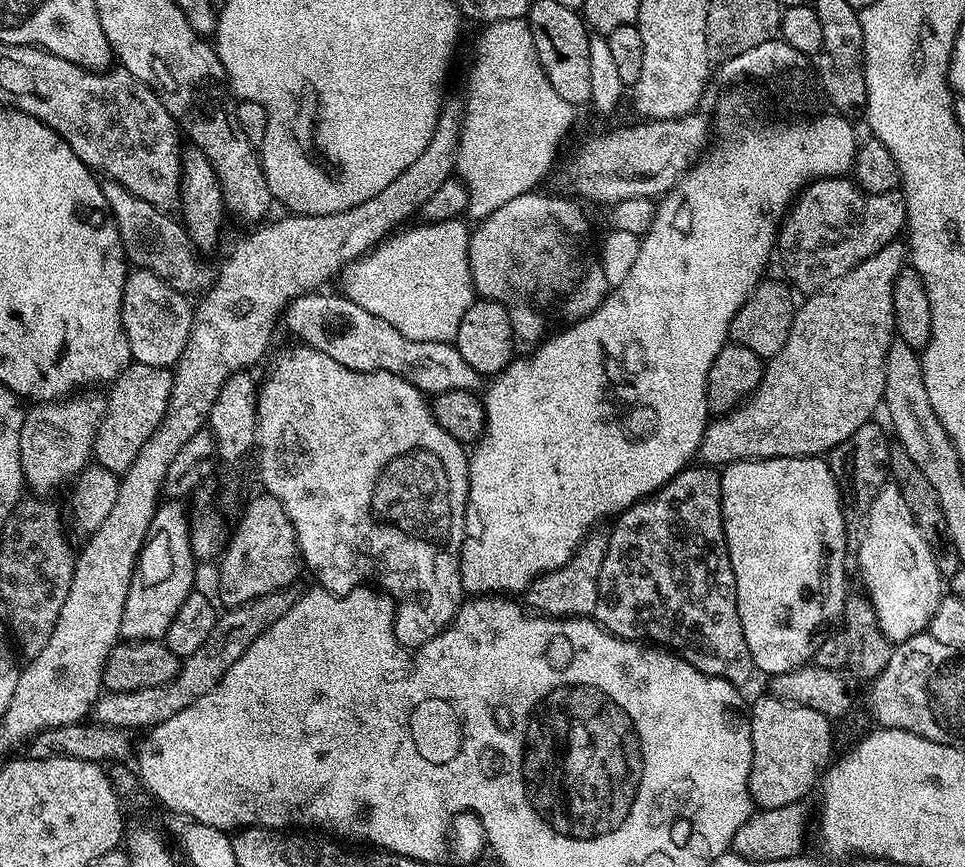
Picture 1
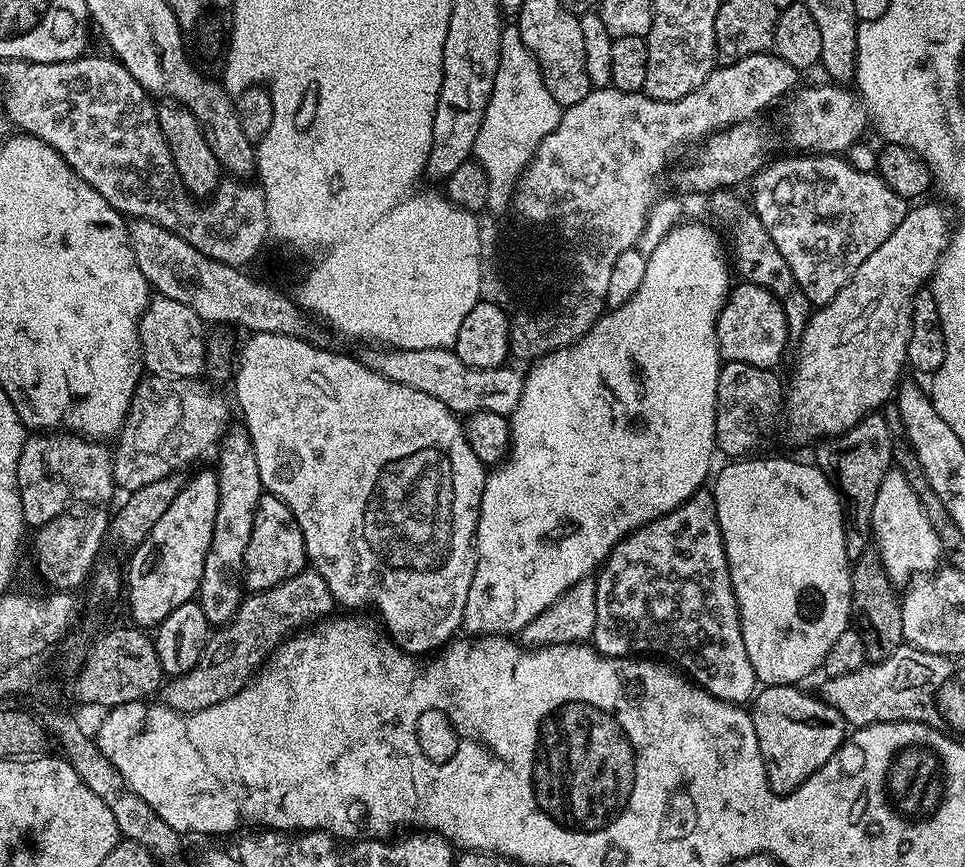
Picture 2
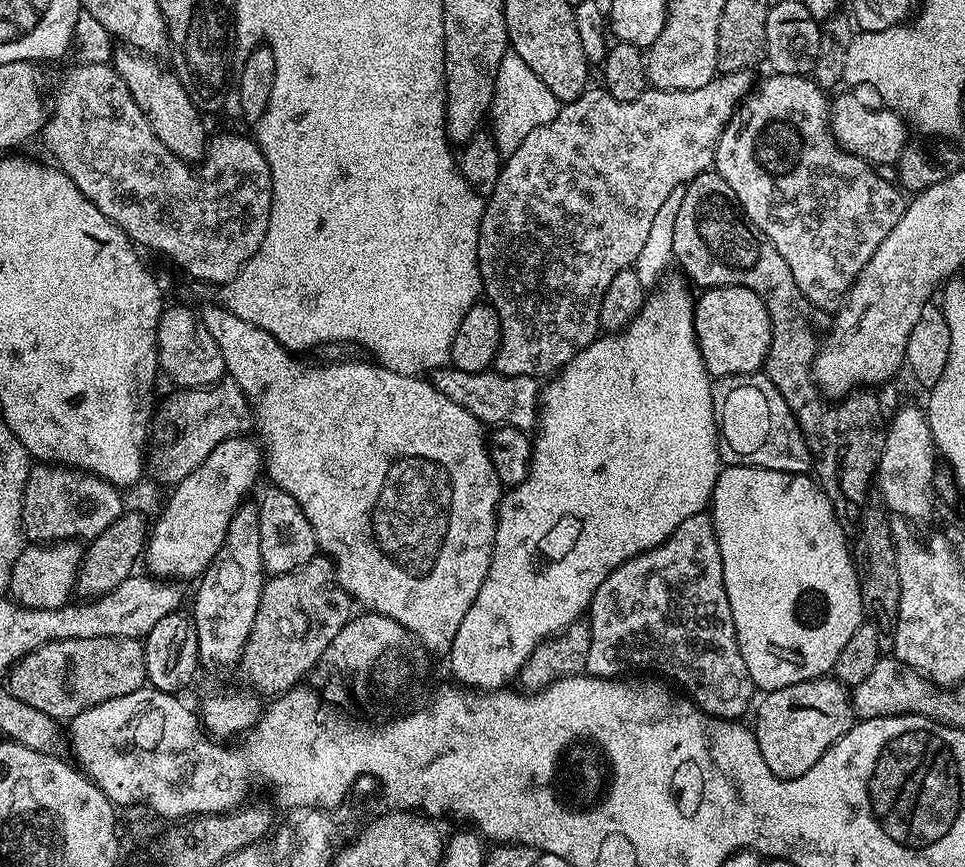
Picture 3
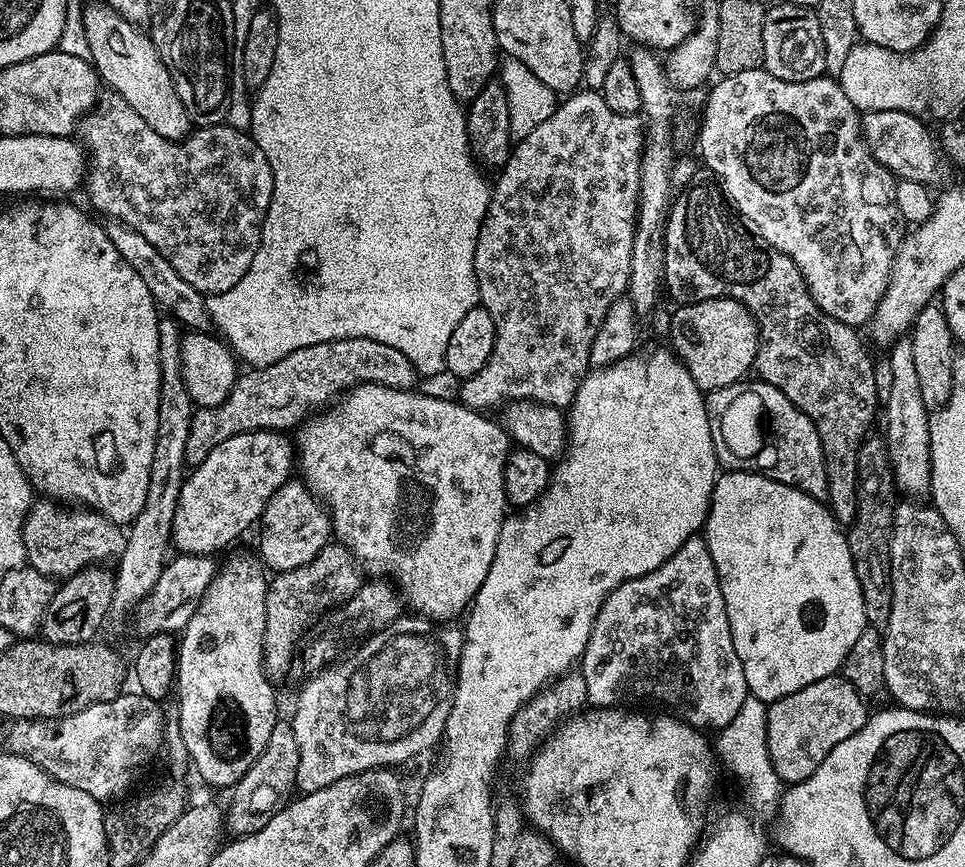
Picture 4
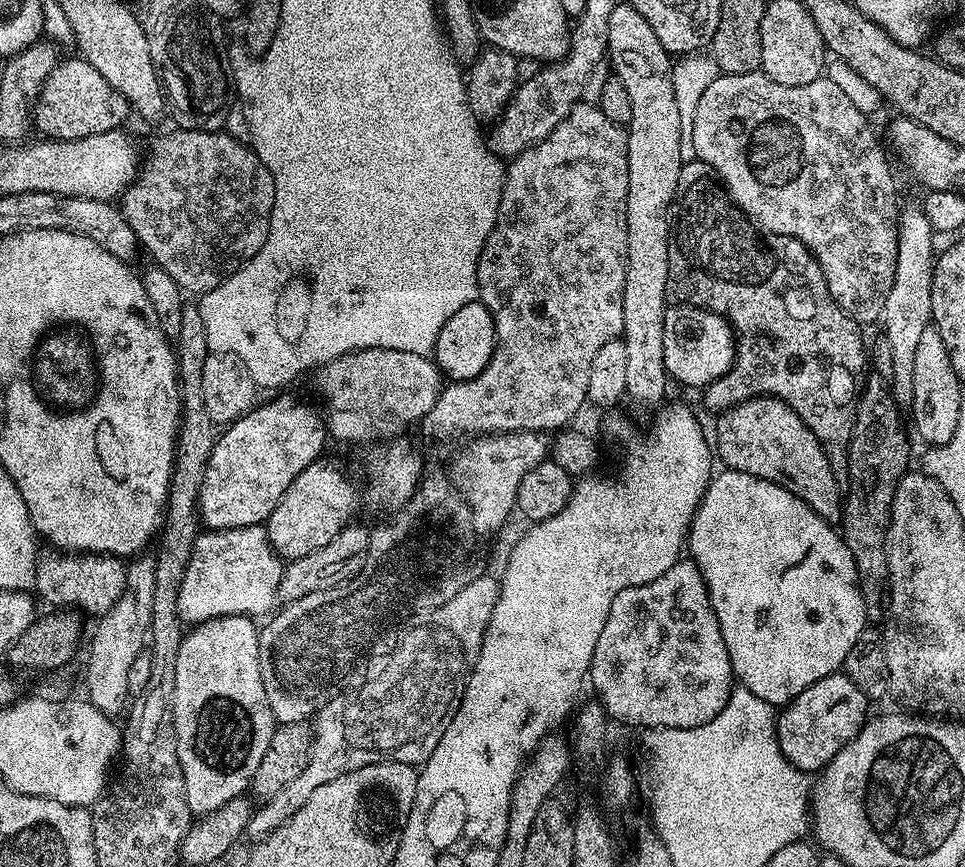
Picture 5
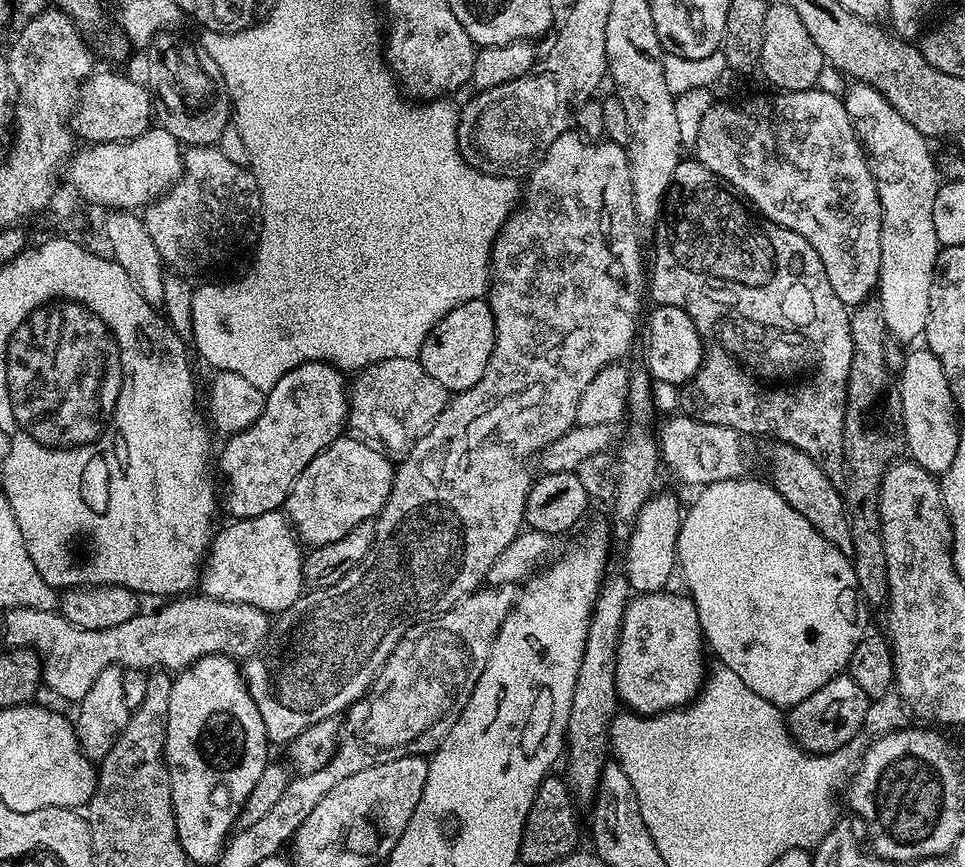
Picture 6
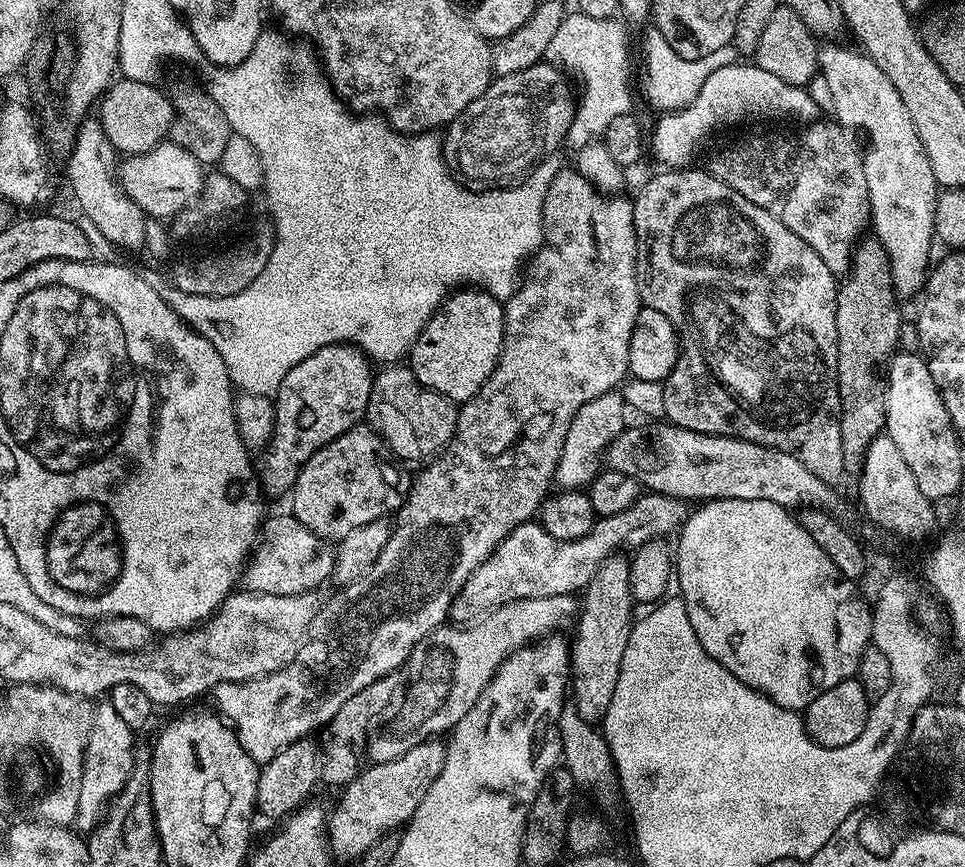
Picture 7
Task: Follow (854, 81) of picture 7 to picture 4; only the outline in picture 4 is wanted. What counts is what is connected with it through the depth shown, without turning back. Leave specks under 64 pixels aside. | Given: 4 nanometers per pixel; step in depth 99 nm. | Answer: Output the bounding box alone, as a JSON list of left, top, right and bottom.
[882,338,932,498]

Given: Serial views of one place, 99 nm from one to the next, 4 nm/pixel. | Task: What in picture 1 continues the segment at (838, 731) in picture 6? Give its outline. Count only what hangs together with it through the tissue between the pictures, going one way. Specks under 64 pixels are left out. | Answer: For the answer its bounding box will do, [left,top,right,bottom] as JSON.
[750,694,834,809]

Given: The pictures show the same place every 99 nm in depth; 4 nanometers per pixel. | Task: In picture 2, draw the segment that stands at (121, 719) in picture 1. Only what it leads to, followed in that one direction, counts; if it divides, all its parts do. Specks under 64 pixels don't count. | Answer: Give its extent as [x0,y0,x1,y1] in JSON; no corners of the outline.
[162,566,333,712]

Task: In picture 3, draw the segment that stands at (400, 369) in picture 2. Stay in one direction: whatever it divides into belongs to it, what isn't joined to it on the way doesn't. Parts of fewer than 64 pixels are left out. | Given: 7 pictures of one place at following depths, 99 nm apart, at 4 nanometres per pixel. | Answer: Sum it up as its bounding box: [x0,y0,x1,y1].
[430,366,540,432]

